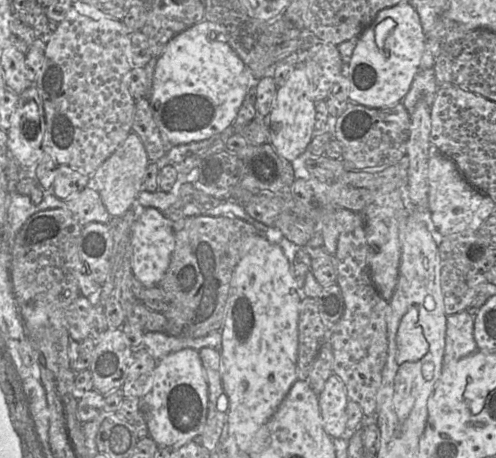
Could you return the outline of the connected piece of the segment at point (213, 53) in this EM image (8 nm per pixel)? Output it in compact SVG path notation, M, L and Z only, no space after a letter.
M204 19L168 42L156 60L151 90L147 79L146 98L164 139L169 146L177 146L231 130L247 91L245 63L225 38L216 33L216 26Z

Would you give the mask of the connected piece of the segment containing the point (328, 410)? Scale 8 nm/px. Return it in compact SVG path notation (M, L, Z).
M335 374L330 375L318 397L320 415L326 433L331 438L348 440L349 432L346 429L348 396L343 382Z

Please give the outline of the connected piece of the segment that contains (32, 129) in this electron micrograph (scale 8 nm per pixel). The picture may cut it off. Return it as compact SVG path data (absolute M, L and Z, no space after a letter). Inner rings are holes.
M72 3L69 12L63 21L57 23L56 30L46 43L44 61L35 79L34 85L28 87L20 95L12 123L7 131L8 149L11 157L15 159L22 169L33 170L44 154L51 157L58 166L69 166L84 175L91 177L94 172L117 150L132 132L132 124L135 112L135 99L128 89L128 72L131 67L128 63L128 47L130 46L129 32L122 21L107 17L98 8L91 8L87 4Z

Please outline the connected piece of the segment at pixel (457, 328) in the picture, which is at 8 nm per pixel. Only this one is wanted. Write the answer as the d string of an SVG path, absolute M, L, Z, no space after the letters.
M466 311L447 315L443 365L455 362L478 350L473 327L474 316Z

